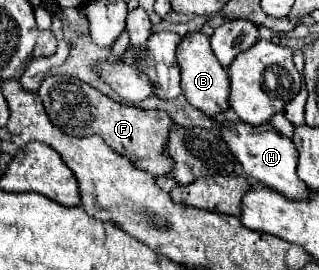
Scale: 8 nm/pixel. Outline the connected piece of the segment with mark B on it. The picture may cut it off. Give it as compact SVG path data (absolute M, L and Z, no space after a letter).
M204 32L186 34L180 42L180 48L176 50L176 60L182 74L182 92L192 106L206 112L208 116L216 116L218 112L228 108L230 80L226 70L220 66L220 62L216 62L216 56L212 54L210 48L210 38Z

